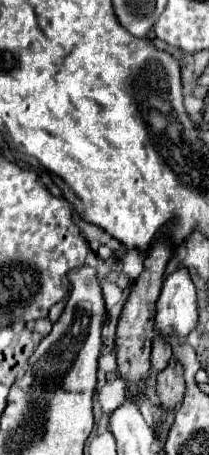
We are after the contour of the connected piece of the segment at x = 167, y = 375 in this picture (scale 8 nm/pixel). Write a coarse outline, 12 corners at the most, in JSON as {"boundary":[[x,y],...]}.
{"boundary":[[178,359],[158,373],[158,397],[174,407],[184,397],[184,369]]}

